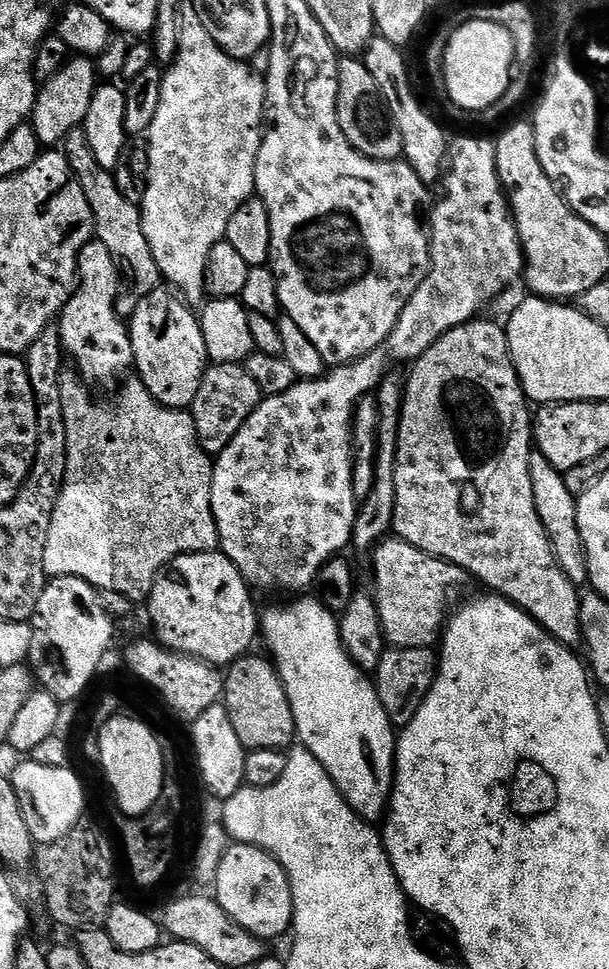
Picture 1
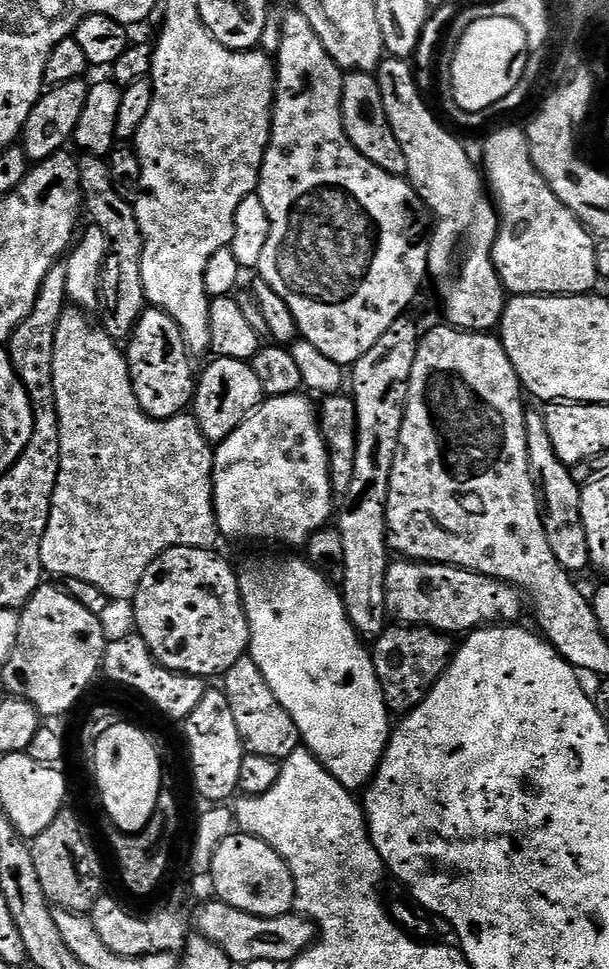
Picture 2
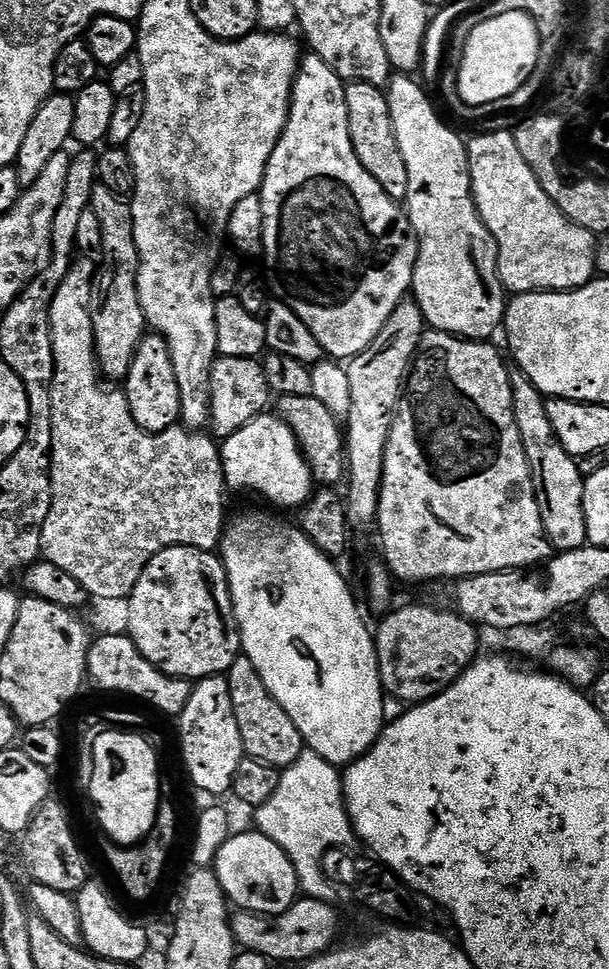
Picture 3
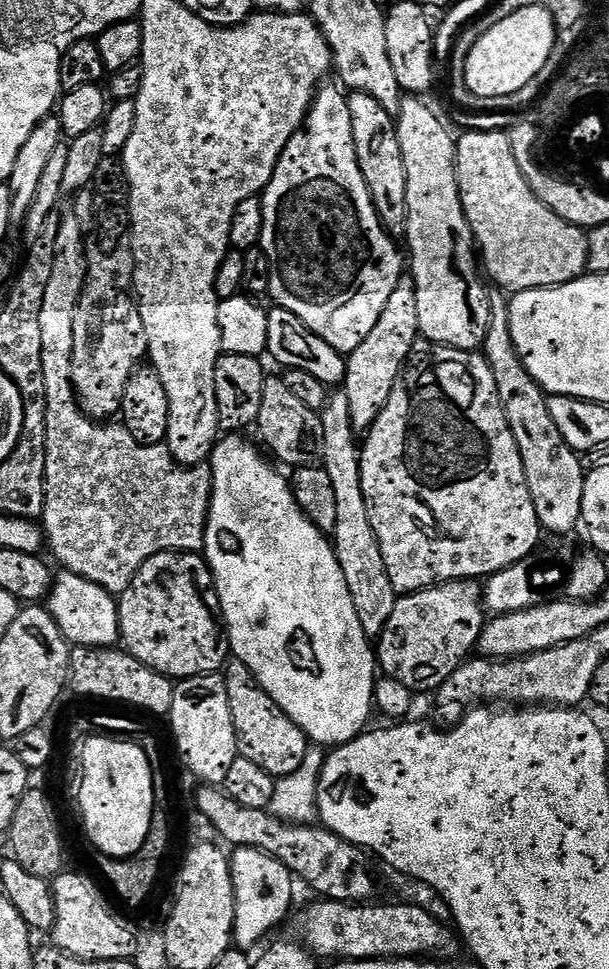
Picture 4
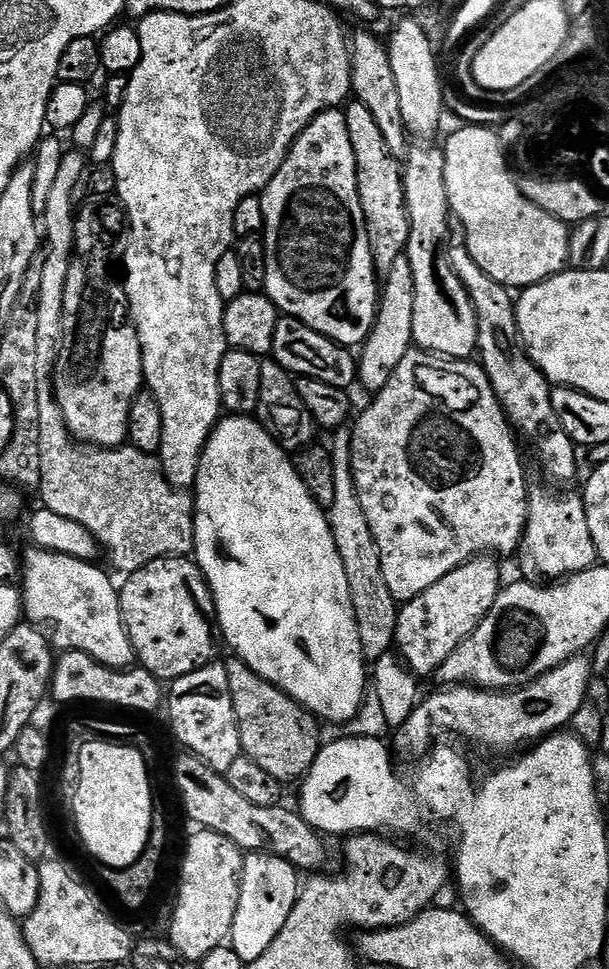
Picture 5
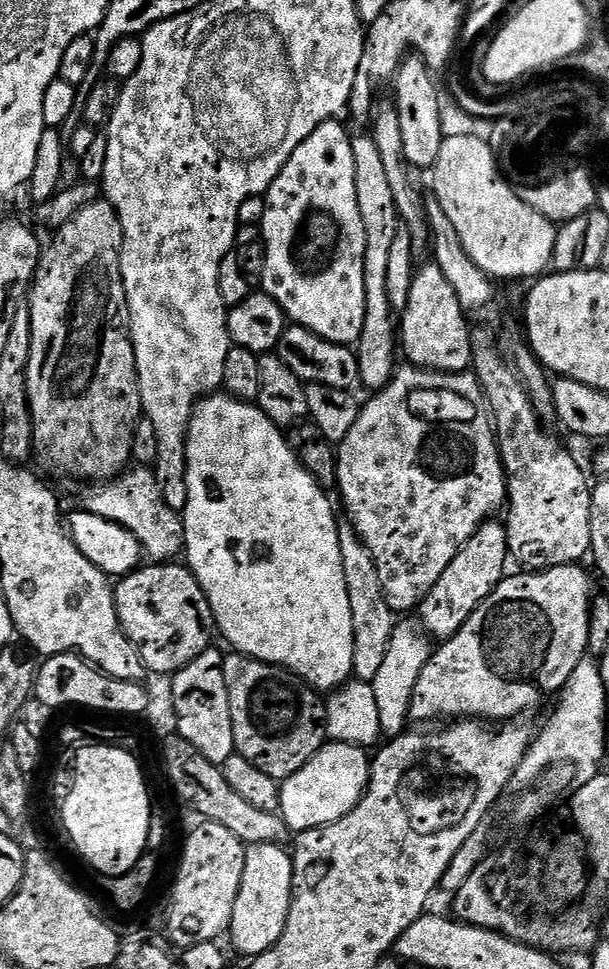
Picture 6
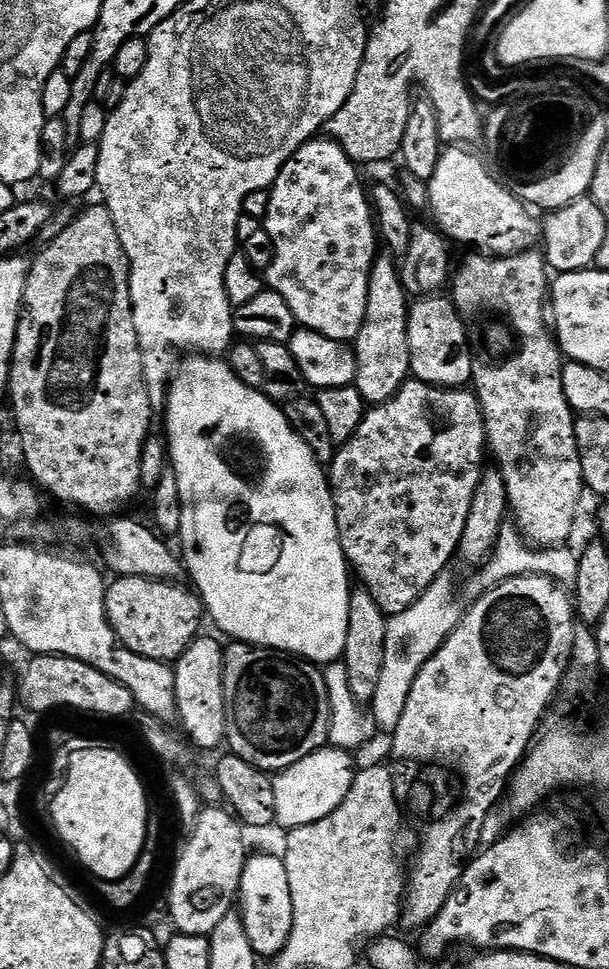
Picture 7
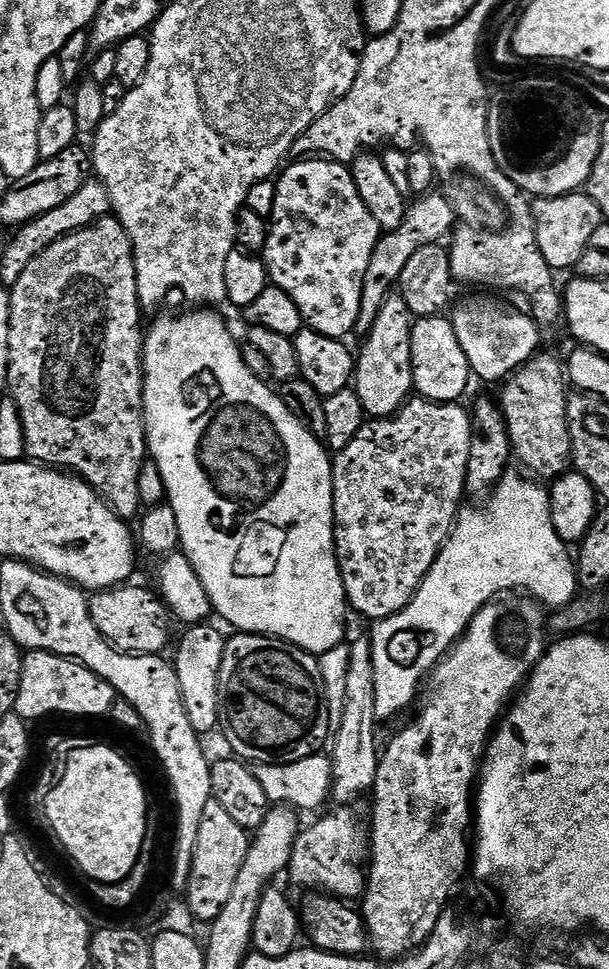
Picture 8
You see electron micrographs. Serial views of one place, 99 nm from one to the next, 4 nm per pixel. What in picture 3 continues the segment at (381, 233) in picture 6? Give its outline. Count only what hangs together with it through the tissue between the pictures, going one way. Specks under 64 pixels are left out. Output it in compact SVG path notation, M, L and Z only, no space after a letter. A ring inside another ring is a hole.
M352 82L346 87L346 106L348 107L348 121L350 122L350 138L354 146L354 154L358 154L358 162L370 170L370 174L390 194L390 198L397 202L407 197L407 182L405 159L395 138L394 122L390 114L385 89L375 88L366 82Z

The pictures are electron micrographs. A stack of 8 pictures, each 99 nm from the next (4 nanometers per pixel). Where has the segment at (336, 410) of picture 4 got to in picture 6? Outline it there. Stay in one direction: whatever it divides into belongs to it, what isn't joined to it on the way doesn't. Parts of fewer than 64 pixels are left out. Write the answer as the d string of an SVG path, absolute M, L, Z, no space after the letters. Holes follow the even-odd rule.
M344 522L338 530L338 542L342 550L342 574L346 574L346 594L350 594L350 614L354 618L354 662L352 676L357 681L370 682L378 678L378 670L386 659L390 638L398 623L397 613L386 602L382 590L382 578L378 578L378 566L370 550L362 541L352 525Z

